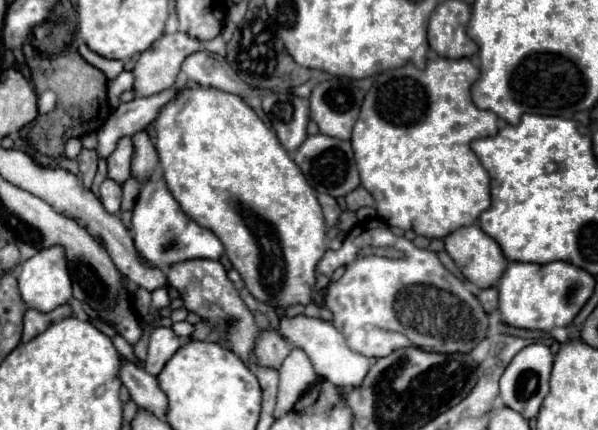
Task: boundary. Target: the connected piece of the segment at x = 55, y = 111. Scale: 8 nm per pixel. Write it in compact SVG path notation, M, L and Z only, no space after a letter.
M76 49L54 55L50 63L52 73L39 75L35 70L31 70L31 61L28 62L38 98L38 116L20 131L20 135L26 137L30 145L34 145L40 153L56 159L64 155L66 139L82 137L90 131L100 129L102 121L106 121L106 117L110 115L110 107L106 97L106 75L86 63Z

